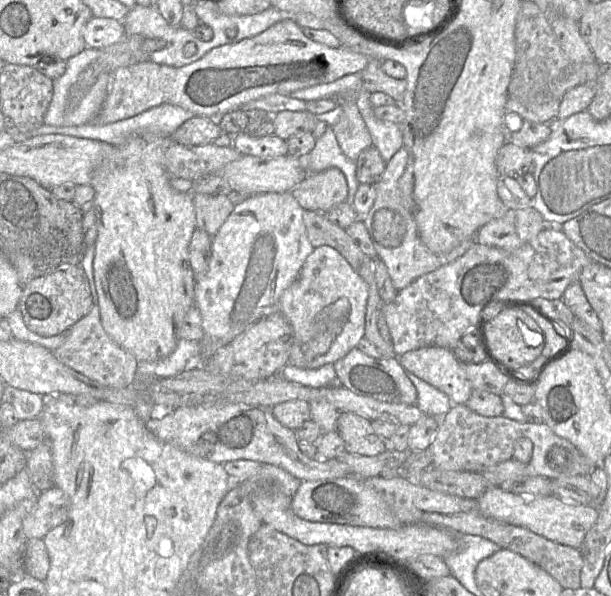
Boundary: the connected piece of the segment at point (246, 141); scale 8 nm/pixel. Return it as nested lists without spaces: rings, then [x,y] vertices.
[[[238,133],[232,137],[232,147],[242,155],[283,157],[288,155],[286,140],[276,136],[255,136]]]

